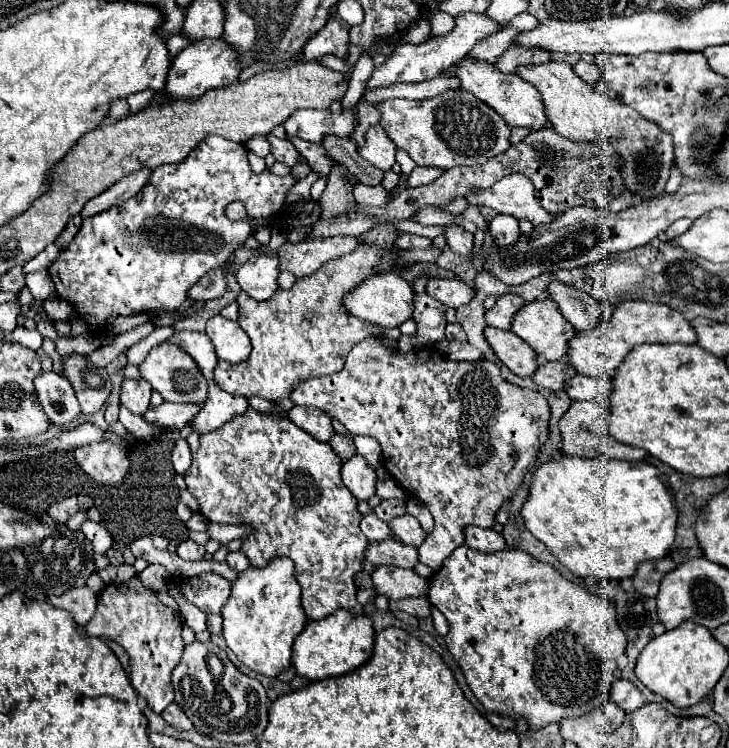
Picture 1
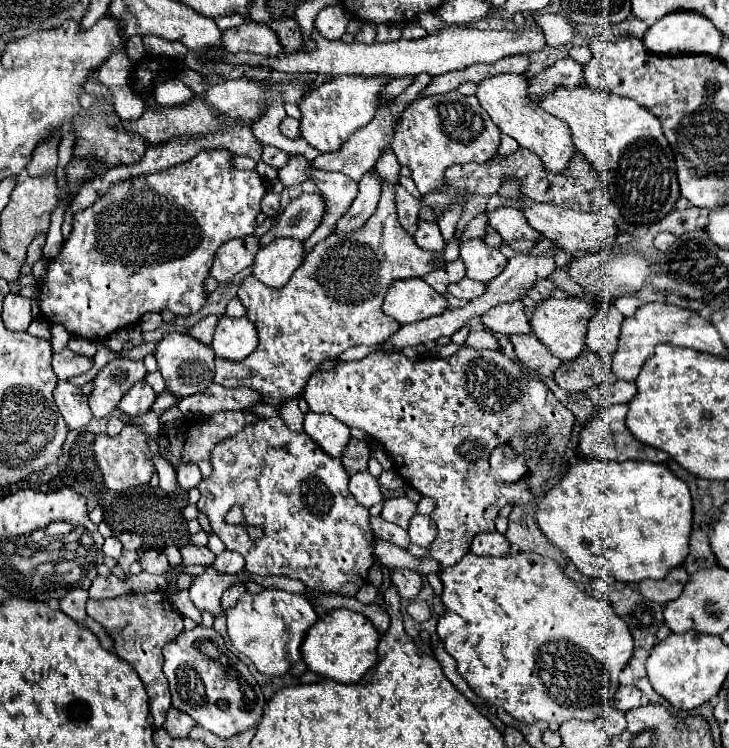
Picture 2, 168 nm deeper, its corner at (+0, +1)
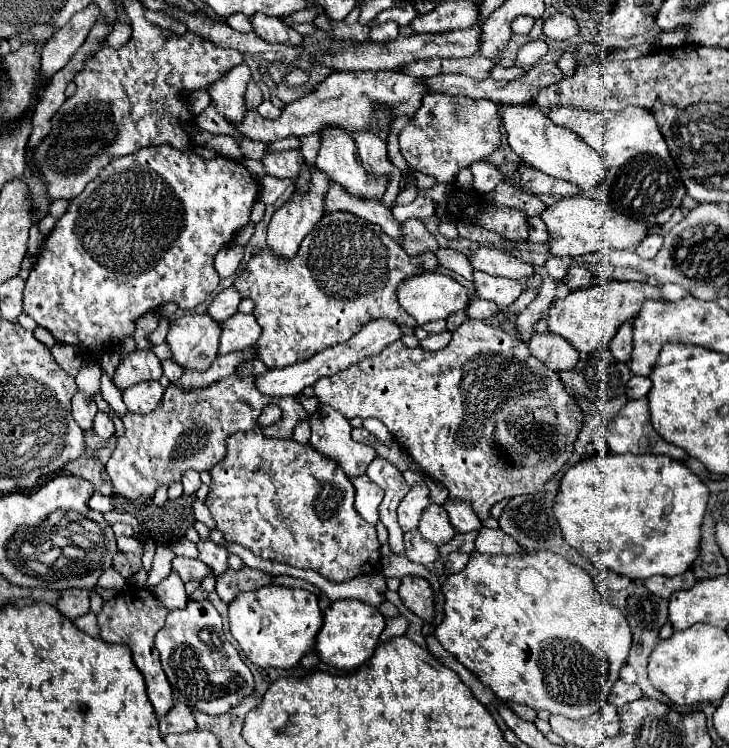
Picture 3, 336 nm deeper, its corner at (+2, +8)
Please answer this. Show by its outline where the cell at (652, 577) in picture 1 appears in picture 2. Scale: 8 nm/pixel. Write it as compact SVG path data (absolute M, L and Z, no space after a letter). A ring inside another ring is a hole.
M677 566L677 568L669 570L669 576L665 576L665 580L643 580L643 582L639 582L639 592L647 600L665 604L669 600L675 600L681 594L685 582L687 582L687 572L681 566Z

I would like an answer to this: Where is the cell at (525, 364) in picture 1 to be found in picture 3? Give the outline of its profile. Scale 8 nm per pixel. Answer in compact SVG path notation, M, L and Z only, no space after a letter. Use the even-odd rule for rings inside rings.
M535 335L529 343L531 355L553 371L571 371L579 361L579 351L559 335Z

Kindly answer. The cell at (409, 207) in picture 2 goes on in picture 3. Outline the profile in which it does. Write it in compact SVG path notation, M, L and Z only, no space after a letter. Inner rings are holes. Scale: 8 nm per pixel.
M409 219L403 223L403 247L411 255L421 255L425 251L437 253L439 243L435 237L425 229L425 225L419 219Z

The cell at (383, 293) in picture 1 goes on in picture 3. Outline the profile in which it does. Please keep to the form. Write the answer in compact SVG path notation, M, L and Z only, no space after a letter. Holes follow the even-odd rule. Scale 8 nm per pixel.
M425 273L425 275L417 275L417 277L411 277L411 279L403 281L399 285L397 297L399 297L401 307L409 315L413 315L419 325L423 325L427 321L433 321L433 319L447 319L449 315L453 315L457 311L463 311L469 305L467 289L461 283L457 283L453 277L443 275L443 273Z

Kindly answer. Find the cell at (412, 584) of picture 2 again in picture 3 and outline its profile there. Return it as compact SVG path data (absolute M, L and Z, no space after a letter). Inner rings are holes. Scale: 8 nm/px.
M407 575L401 579L399 597L403 605L411 611L415 611L417 617L421 617L425 623L431 623L435 619L435 601L433 601L433 589L427 583L427 579L417 575Z

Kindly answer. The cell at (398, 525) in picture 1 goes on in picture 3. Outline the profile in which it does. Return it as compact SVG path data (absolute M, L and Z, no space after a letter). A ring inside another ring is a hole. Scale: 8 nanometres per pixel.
M429 505L419 521L419 531L423 537L435 545L445 545L455 537L455 527L449 521L449 513L443 505Z

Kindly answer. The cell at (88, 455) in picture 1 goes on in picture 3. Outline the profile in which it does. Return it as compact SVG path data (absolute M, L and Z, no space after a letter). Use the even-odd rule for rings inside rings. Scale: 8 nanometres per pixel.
M231 373L207 387L187 391L169 385L159 409L149 415L125 415L125 435L117 439L117 447L105 465L113 493L135 505L145 505L153 499L159 485L181 481L187 469L199 473L211 471L227 453L227 437L237 431L253 431L253 427L257 427L257 417L269 403L281 405L283 419L277 425L263 427L265 437L289 439L293 437L295 425L311 417L297 397L271 397L259 393L259 389L255 389L255 375L241 377L239 373Z

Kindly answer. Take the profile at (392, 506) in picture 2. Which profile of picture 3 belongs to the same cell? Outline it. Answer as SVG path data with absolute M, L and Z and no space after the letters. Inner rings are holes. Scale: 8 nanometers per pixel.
M415 483L411 491L405 495L403 503L399 505L399 525L403 531L413 531L419 527L419 517L423 515L423 509L431 503L429 499L429 487L425 483Z

